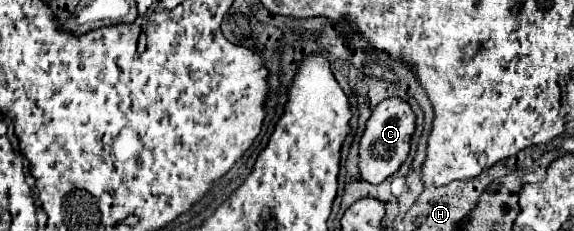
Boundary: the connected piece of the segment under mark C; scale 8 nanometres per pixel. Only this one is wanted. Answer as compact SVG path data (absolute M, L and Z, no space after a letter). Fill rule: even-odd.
M389 97L381 101L373 109L373 115L367 121L367 129L359 143L361 177L377 185L377 183L383 183L387 177L395 175L409 155L413 133L415 133L415 113L411 111L411 105L399 97Z

